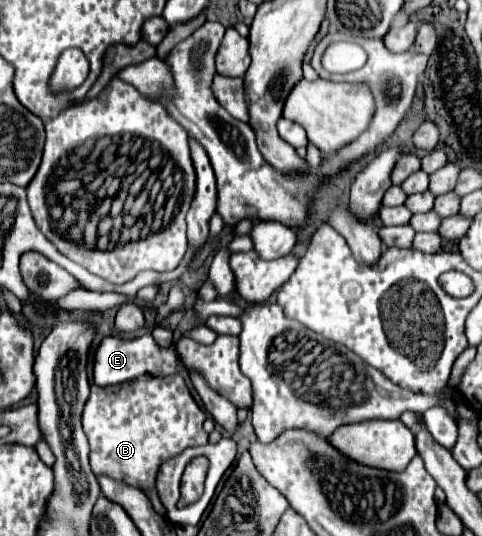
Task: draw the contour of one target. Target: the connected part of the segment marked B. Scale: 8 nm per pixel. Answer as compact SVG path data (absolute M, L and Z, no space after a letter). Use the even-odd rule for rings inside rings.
M179 373L163 379L145 375L113 387L91 385L91 397L83 411L83 431L91 445L91 469L97 477L107 475L141 489L153 509L165 515L155 487L157 471L167 459L183 453L187 447L207 443L209 435L203 429L203 421L205 413L189 395Z

